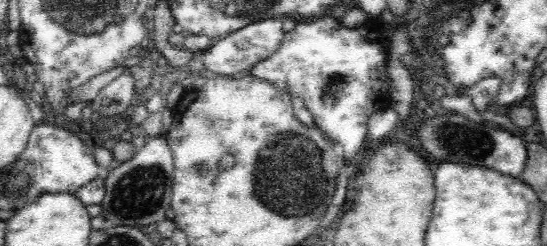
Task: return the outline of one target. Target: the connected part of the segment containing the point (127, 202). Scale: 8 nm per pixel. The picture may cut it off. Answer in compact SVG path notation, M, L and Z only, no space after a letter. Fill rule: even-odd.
M165 134L146 139L146 144L130 160L124 161L103 179L105 195L101 206L104 224L118 225L151 225L159 220L171 220L172 179L174 175L171 148Z

